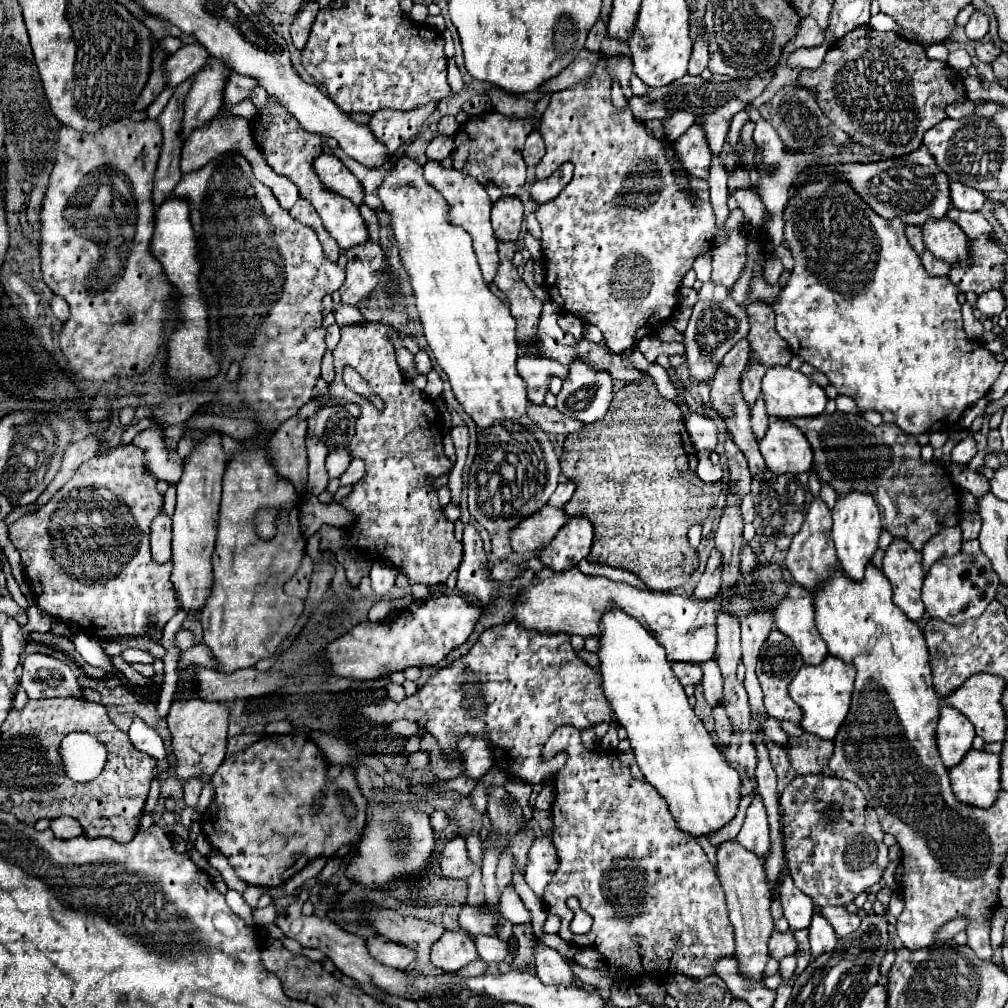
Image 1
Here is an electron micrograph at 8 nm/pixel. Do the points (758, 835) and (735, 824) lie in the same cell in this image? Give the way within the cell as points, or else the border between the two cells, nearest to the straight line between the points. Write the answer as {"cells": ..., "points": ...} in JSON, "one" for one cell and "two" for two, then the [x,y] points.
{"cells":"two","points":[[736,839],[746,819],[746,810],[748,810],[748,806],[752,803],[755,793]]}

